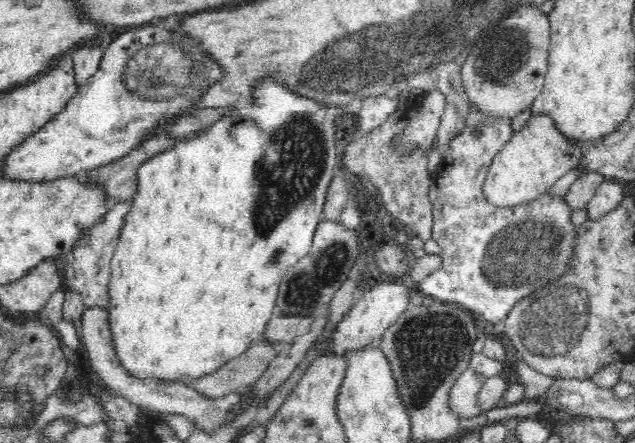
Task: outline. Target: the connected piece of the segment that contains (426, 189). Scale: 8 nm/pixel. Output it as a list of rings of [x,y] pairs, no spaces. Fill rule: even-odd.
[[[396,110],[370,132],[355,136],[344,148],[338,161],[352,174],[369,174],[369,179],[382,192],[383,214],[387,219],[400,220],[407,226],[416,243],[423,243],[430,238],[433,227],[433,206],[430,199],[431,177],[427,174],[427,156],[416,153],[413,160],[398,161],[396,155],[388,149],[386,142],[406,124],[404,113]]]

